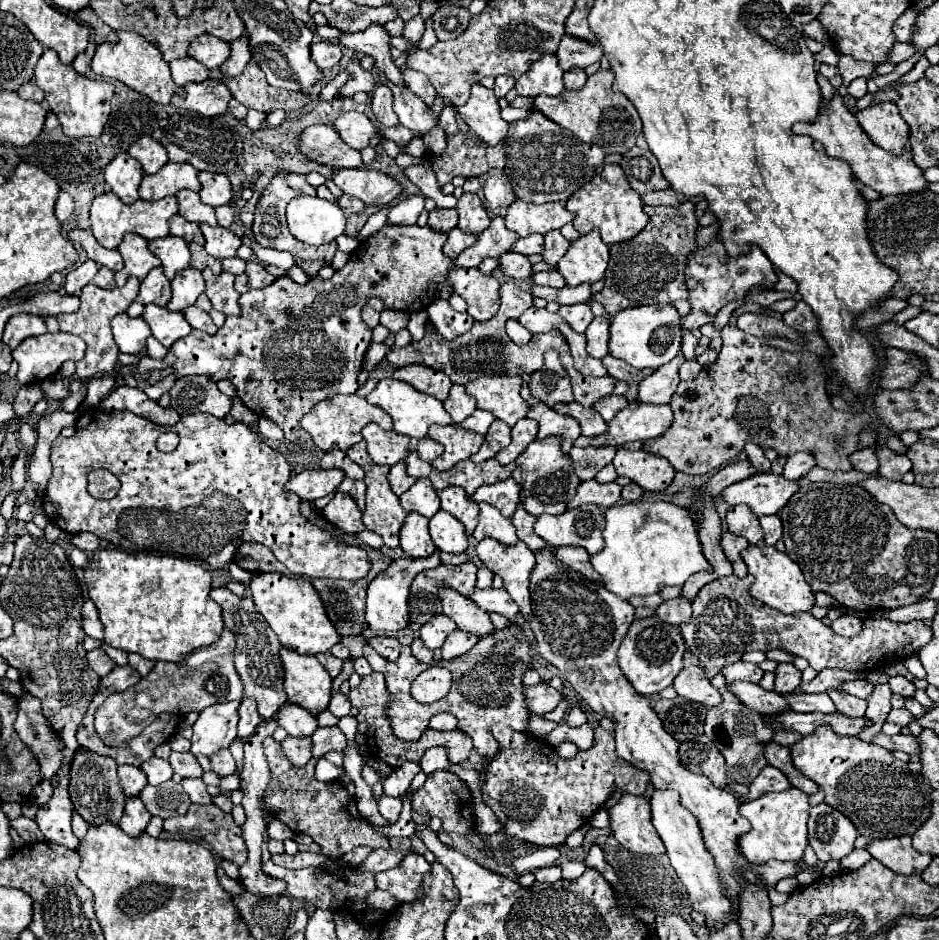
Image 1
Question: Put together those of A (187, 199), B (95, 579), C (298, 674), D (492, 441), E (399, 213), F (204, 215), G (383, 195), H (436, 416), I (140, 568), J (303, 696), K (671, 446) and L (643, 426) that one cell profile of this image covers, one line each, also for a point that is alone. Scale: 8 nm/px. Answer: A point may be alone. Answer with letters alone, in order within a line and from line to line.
A F
B I
C J
D
E
G
H
K
L

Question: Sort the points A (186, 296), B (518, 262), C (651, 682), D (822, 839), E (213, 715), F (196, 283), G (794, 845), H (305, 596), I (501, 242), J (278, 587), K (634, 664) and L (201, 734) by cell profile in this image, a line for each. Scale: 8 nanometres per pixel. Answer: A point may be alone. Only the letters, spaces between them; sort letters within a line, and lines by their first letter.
A F
B
C K
D
E L
G
H J
I

